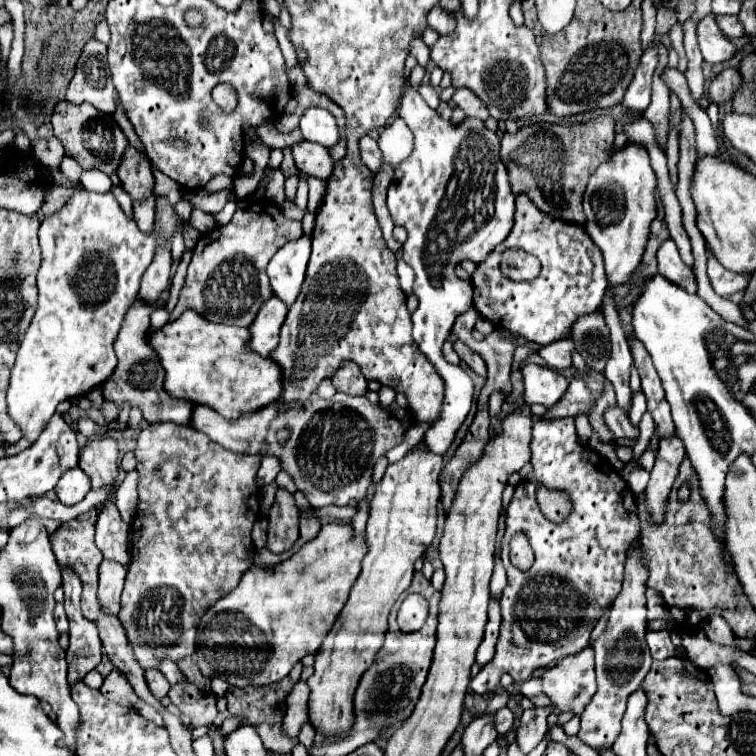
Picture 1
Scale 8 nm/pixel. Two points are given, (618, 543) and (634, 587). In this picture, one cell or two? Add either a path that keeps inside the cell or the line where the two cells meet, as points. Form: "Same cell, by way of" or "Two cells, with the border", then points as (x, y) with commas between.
Two cells, with the border (611, 606), (622, 589), (627, 551), (634, 544), (634, 540), (641, 535)

